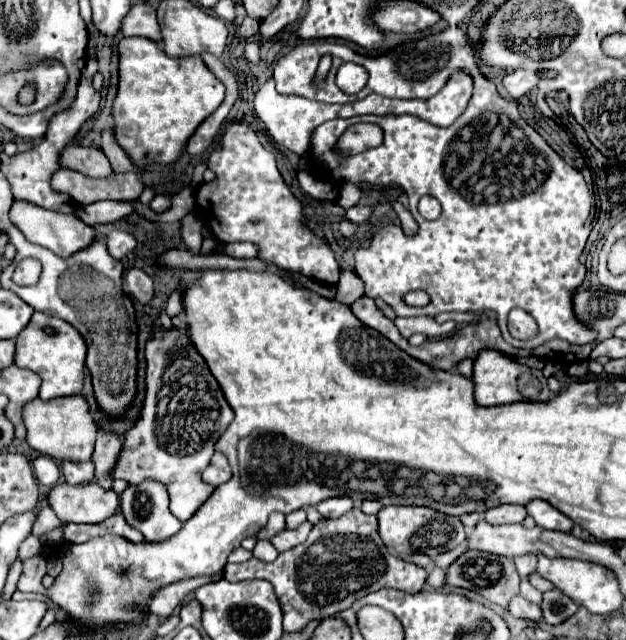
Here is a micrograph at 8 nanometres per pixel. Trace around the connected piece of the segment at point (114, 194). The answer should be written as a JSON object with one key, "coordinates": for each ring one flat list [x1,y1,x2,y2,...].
{"coordinates":[[57,170,51,186,57,192,69,194,79,206,93,204,99,200,137,200,143,192,143,182,135,172,111,174,103,180,87,178,75,170]]}

